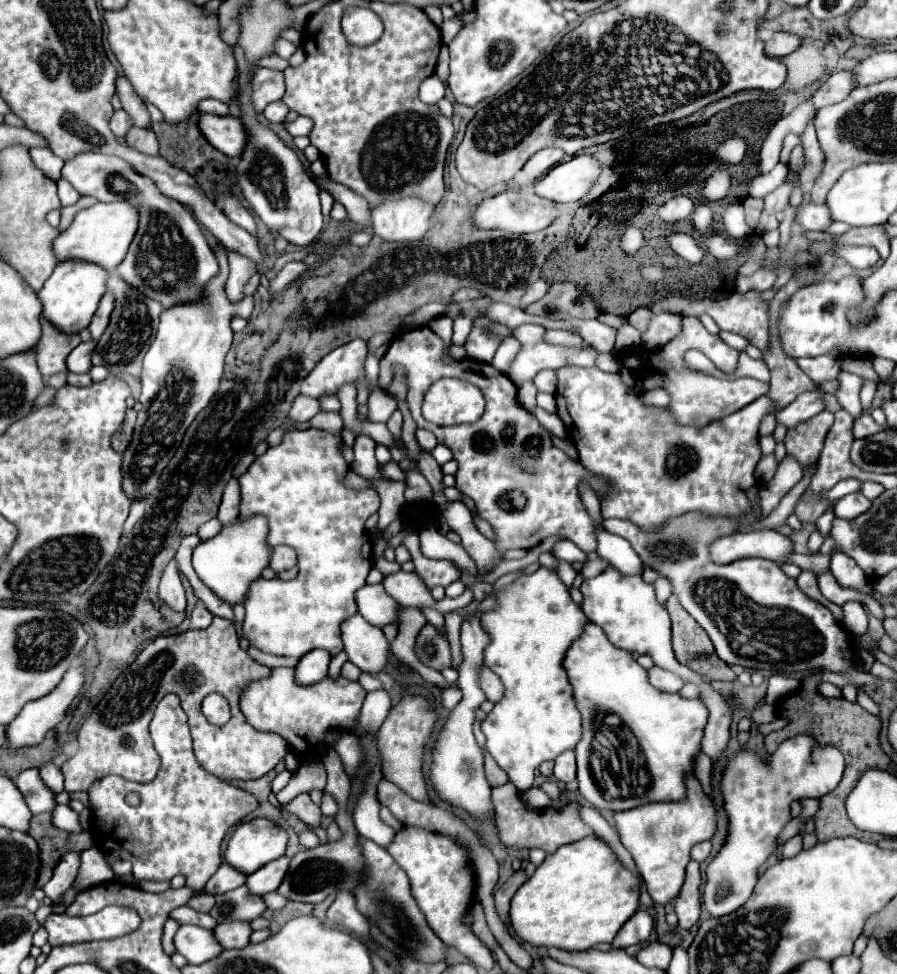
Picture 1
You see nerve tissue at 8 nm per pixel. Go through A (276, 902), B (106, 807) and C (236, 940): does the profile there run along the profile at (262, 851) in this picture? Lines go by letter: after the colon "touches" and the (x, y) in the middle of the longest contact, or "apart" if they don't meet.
A: apart
B: touches (233, 828)
C: apart

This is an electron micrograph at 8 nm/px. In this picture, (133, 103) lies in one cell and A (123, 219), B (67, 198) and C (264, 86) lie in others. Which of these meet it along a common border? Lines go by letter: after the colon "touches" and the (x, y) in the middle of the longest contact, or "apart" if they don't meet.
A: apart
B: apart
C: apart

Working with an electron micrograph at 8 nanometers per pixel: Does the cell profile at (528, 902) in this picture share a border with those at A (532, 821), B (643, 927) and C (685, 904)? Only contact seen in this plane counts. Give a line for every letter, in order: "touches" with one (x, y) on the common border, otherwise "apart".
A: touches (570, 843)
B: touches (624, 923)
C: apart

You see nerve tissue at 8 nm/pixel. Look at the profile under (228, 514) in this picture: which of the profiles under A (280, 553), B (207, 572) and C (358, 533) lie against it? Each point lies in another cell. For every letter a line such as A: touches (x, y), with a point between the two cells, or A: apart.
A: apart
B: touches (231, 521)
C: touches (240, 495)

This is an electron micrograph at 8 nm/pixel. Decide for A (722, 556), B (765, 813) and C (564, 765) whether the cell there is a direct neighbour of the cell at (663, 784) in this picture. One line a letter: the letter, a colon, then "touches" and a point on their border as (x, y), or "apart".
A: apart
B: apart
C: touches (576, 764)

